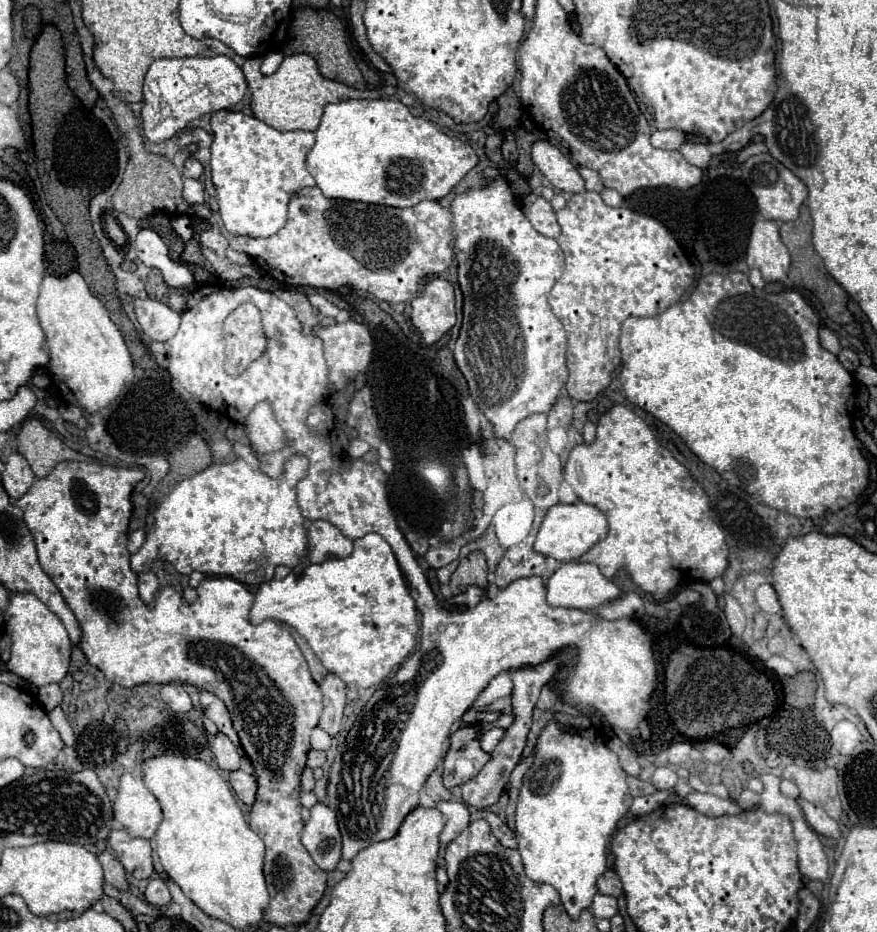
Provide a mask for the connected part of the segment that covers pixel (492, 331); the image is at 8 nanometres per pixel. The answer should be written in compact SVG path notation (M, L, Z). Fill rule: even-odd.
M492 180L490 188L488 190L468 190L464 194L458 194L452 202L452 216L454 216L454 254L458 258L458 282L460 282L460 288L464 292L464 322L462 322L462 330L460 330L460 336L458 336L458 342L456 342L456 348L454 348L454 358L456 358L456 364L460 368L460 372L464 374L466 382L468 382L468 388L470 388L470 396L476 398L476 404L480 406L480 410L486 414L486 418L494 424L494 430L500 438L510 438L514 426L530 416L530 414L536 414L536 412L548 412L566 378L568 378L568 370L566 370L566 332L562 328L562 322L552 314L550 306L548 306L548 294L552 290L552 286L556 284L556 280L562 276L564 272L564 254L558 246L558 242L554 238L546 238L542 236L540 232L536 232L532 228L532 224L528 222L528 218L522 214L521 204L516 202L516 198L512 196L506 180Z

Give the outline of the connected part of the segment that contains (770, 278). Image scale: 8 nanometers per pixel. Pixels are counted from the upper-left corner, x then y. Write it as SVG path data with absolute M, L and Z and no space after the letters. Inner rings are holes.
M758 220L752 226L746 262L750 268L758 268L766 282L784 282L788 278L790 254L780 240L780 228L772 220Z

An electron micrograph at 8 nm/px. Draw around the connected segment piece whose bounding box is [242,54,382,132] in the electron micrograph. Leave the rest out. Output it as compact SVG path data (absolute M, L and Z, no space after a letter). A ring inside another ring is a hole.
M292 54L284 56L280 68L272 76L260 74L260 58L248 58L242 66L246 82L252 90L252 112L258 120L266 122L268 126L290 132L290 130L310 130L314 132L320 124L324 106L330 102L340 102L346 98L380 98L382 94L376 90L354 90L340 82L326 80L308 54Z

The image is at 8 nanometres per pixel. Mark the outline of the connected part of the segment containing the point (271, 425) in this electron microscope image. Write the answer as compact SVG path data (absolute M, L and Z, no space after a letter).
M264 402L264 404L258 404L250 416L246 418L246 422L242 424L244 432L248 434L250 438L250 444L252 448L258 452L258 454L266 454L266 452L274 452L278 448L284 446L286 438L284 438L284 432L282 428L278 426L278 422L274 420L272 416L272 408Z

